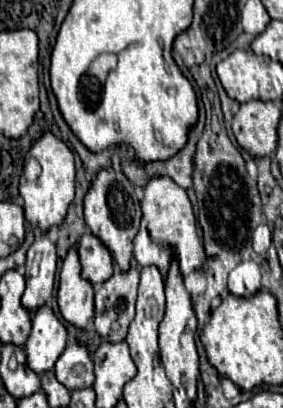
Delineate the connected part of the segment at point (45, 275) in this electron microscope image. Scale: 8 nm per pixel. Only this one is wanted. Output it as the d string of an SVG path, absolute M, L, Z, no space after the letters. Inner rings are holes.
M43 233L33 241L27 251L27 265L25 265L25 293L23 293L23 307L35 311L37 307L45 305L45 301L53 295L55 285L55 269L57 269L57 253L55 243L49 239L49 233Z

